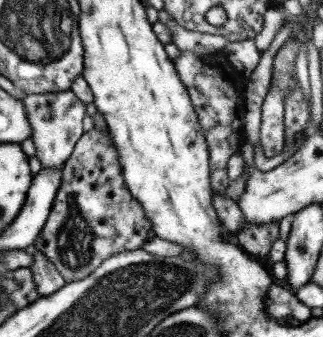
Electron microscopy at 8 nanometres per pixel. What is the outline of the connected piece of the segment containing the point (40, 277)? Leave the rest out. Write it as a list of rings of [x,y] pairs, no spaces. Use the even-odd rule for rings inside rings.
[[[32,245],[27,247],[26,251],[30,252],[31,257],[33,257],[33,262],[28,268],[32,273],[33,283],[35,283],[38,296],[49,296],[66,284],[61,274],[55,269],[55,266],[47,260],[46,255],[32,248]]]

